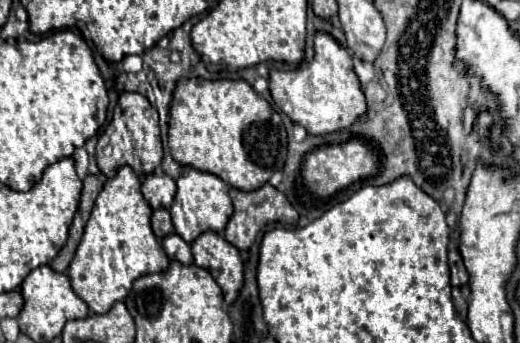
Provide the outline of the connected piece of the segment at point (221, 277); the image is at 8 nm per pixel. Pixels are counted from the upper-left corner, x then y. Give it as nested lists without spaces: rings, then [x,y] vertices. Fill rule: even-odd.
[[[206,232],[192,242],[194,264],[206,268],[224,292],[226,304],[232,304],[244,284],[244,264],[240,252],[226,242],[222,234]]]

